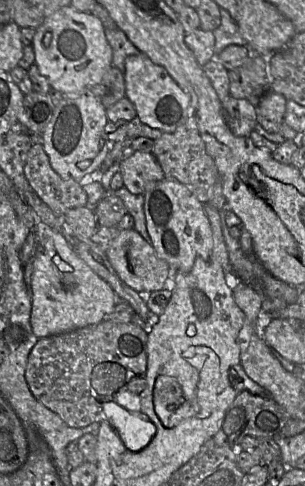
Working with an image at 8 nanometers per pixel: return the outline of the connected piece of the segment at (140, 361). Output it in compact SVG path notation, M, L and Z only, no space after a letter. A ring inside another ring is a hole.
M104 320L96 325L39 339L25 372L33 396L72 428L108 421L126 448L140 452L153 440L156 426L140 413L117 404L114 395L135 376L146 376L148 332L141 326Z

